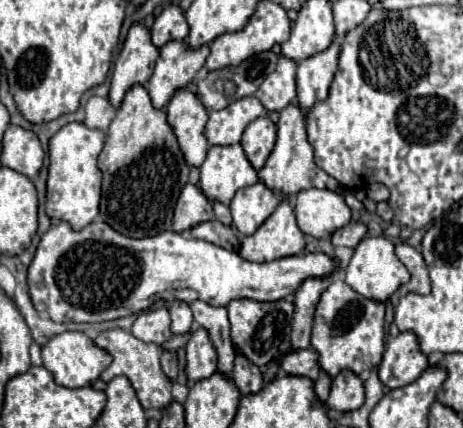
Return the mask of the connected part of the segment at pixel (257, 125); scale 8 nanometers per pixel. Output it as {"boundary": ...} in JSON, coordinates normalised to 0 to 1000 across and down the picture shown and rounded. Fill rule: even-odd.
{"boundary":[[[575,269],[557,273],[531,297],[523,315],[523,343],[553,400],[570,390],[579,362],[592,348],[592,334],[596,334],[596,292],[587,287],[583,273]]]}

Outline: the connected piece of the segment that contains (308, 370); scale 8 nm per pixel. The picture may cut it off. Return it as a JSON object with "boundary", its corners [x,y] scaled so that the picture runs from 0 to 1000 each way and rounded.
{"boundary":[[[674,811],[657,820],[626,815],[605,848],[605,867],[622,876],[665,876],[670,886],[687,886],[687,867],[691,867],[687,829],[683,820],[674,820]]]}

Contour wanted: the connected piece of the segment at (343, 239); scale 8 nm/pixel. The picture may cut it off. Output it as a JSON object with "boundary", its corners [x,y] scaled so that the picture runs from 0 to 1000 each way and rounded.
{"boundary":[[[752,521],[747,530],[730,535],[717,549],[717,572],[721,577],[769,577],[786,549],[790,549],[786,521]]]}

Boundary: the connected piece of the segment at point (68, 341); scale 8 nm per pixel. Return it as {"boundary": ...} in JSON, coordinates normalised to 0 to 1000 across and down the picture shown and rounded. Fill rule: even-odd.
{"boundary":[[[138,773],[130,783],[117,783],[95,811],[91,811],[91,843],[104,867],[117,871],[117,886],[125,900],[138,904],[190,904],[203,895],[216,871],[242,848],[242,834],[233,820],[216,815],[199,787],[190,787],[177,773]]]}

